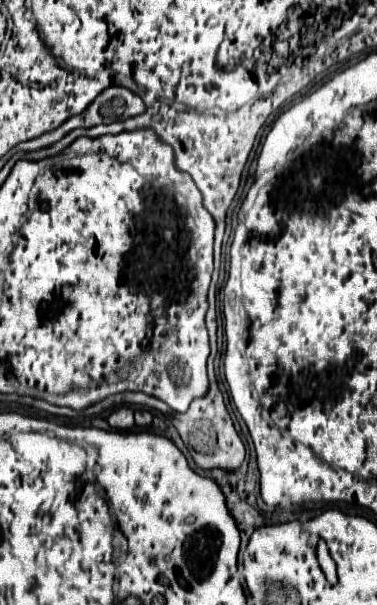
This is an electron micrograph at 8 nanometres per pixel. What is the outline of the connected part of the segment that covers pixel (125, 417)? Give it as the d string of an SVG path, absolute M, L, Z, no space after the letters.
M118 407L114 409L110 415L108 415L108 425L112 429L118 429L118 431L124 431L124 429L130 429L134 427L134 413L130 407Z

